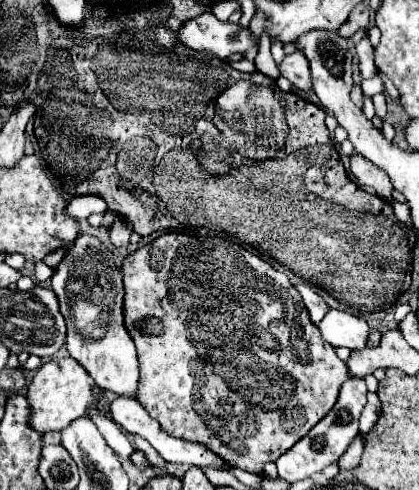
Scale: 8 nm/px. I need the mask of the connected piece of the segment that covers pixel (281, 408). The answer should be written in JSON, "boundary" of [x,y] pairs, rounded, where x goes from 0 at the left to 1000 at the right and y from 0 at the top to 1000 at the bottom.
{"boundary":[[[465,467],[475,476],[394,476],[360,496],[332,504],[327,512],[308,516],[294,529],[289,553],[294,553],[294,586],[298,586],[298,610],[294,610],[294,655],[298,667],[327,708],[332,749],[337,749],[337,773],[332,773],[332,822],[351,835],[351,843],[375,855],[389,876],[418,892],[437,892],[446,900],[475,900],[484,908],[504,908],[523,933],[542,933],[551,949],[609,965],[628,961],[628,949],[637,941],[661,941],[680,920],[690,920],[742,871],[752,871],[785,839],[790,827],[800,827],[800,810],[809,806],[809,790],[833,773],[828,745],[804,729],[795,704],[780,704],[771,696],[761,671],[752,671],[747,655],[737,651],[737,639],[718,614],[714,594],[695,582],[690,569],[680,569],[675,553],[661,553],[642,533],[628,533],[623,524],[594,516],[575,500],[537,488],[527,480],[523,508],[470,508],[470,484],[513,484],[518,467]]]}

